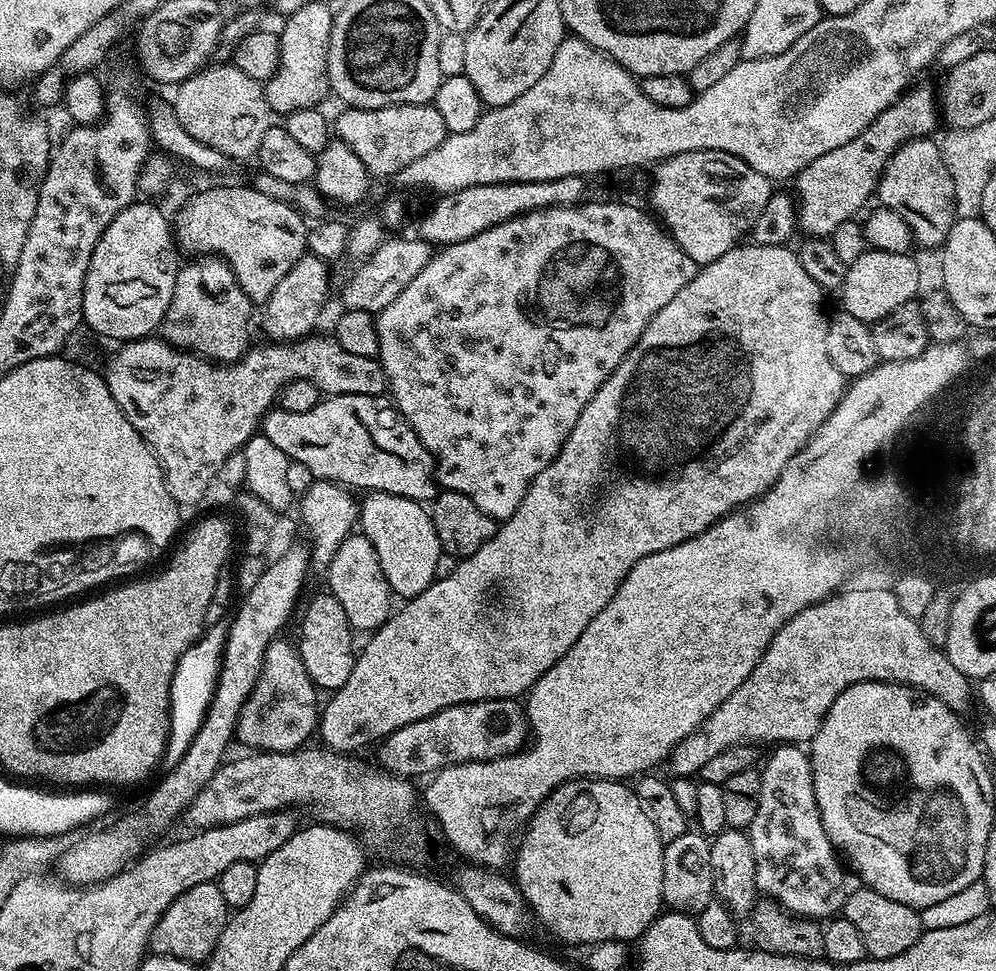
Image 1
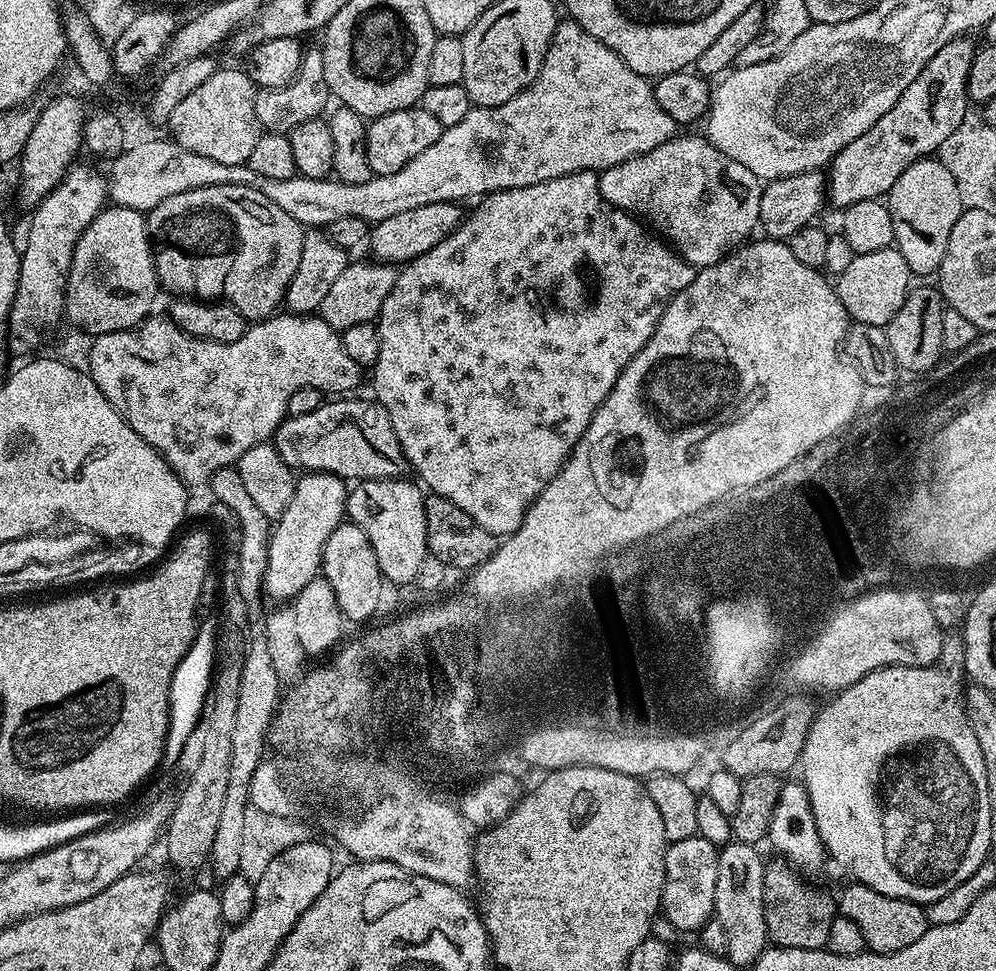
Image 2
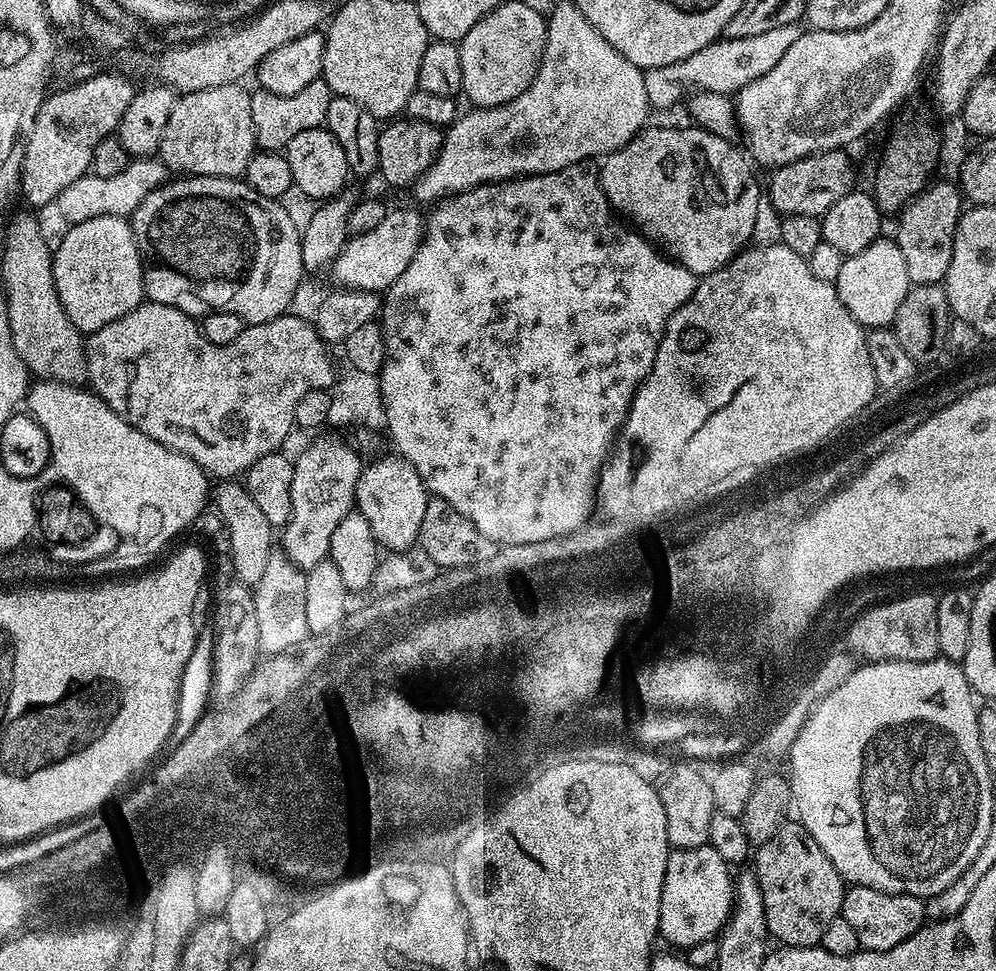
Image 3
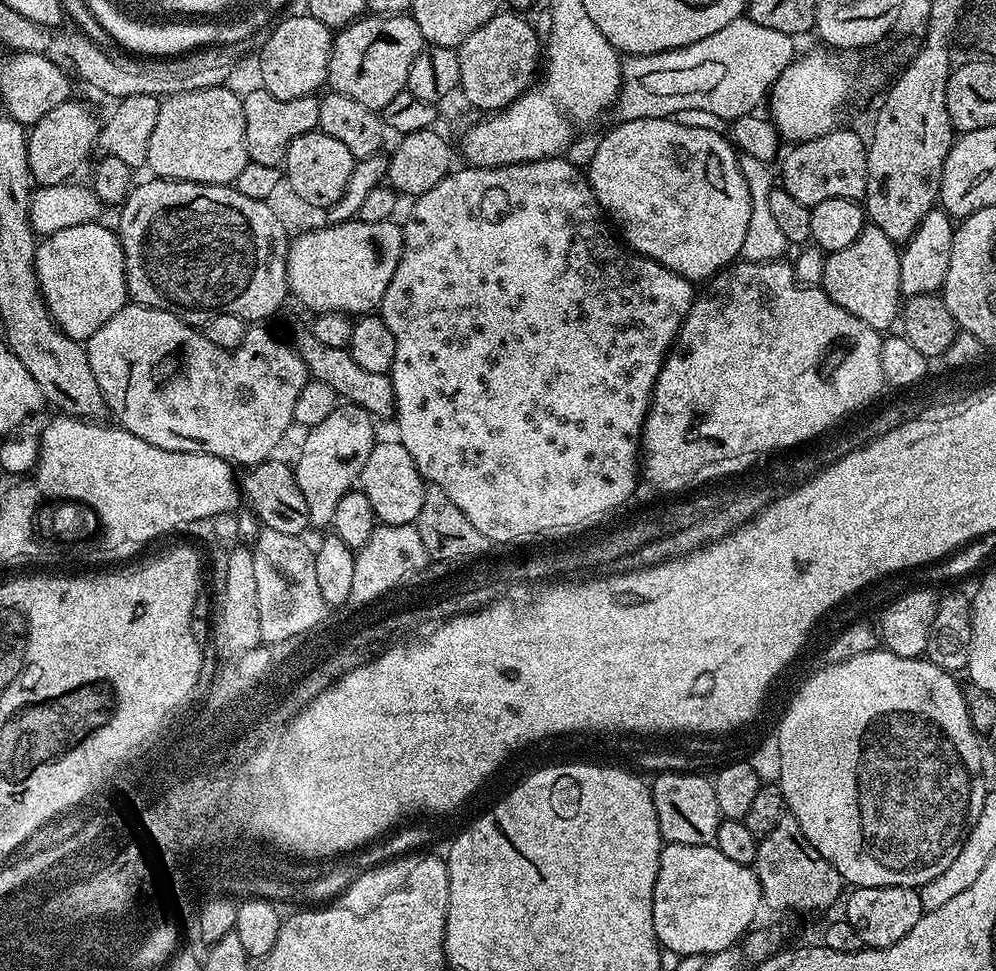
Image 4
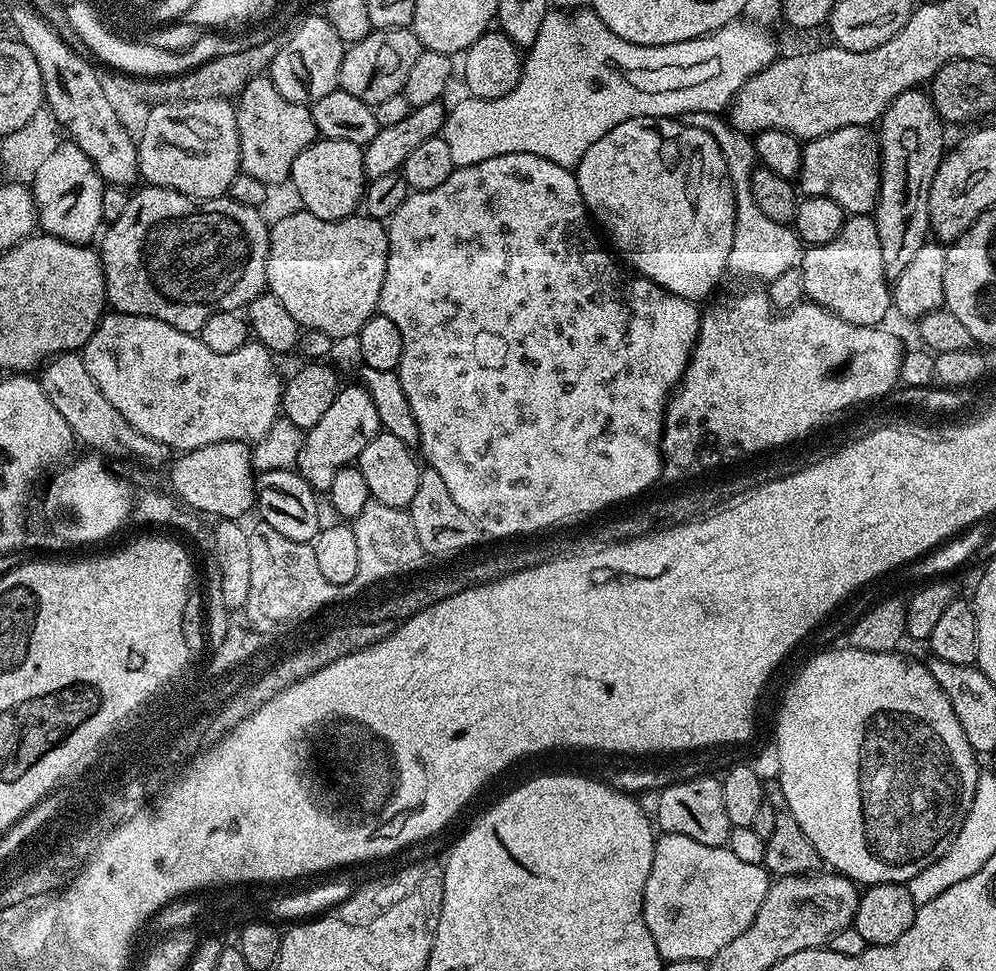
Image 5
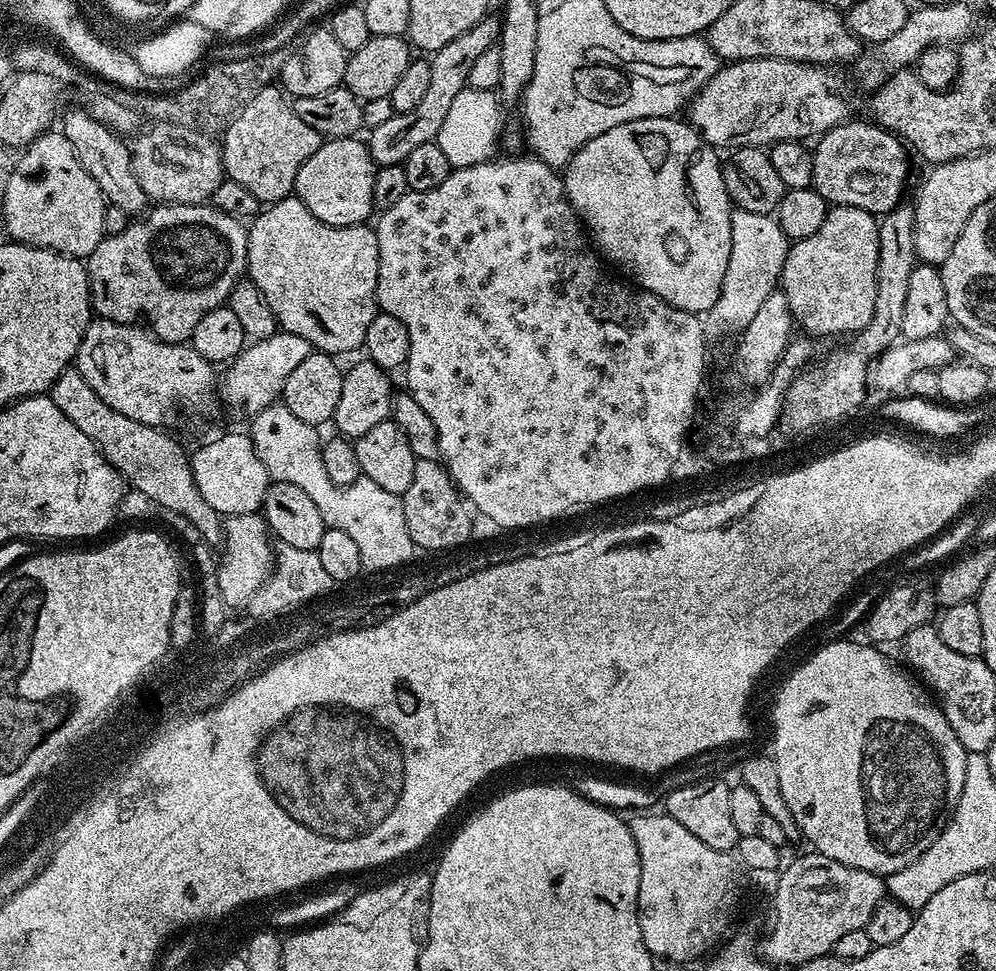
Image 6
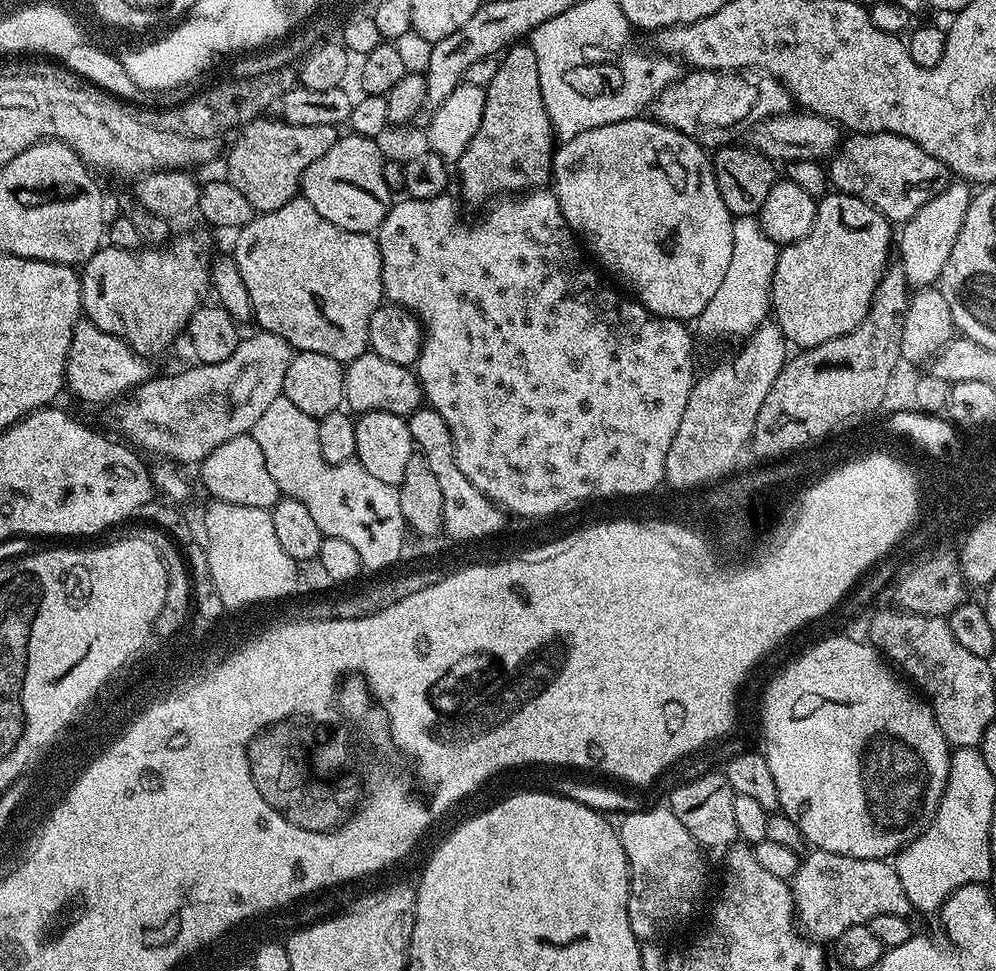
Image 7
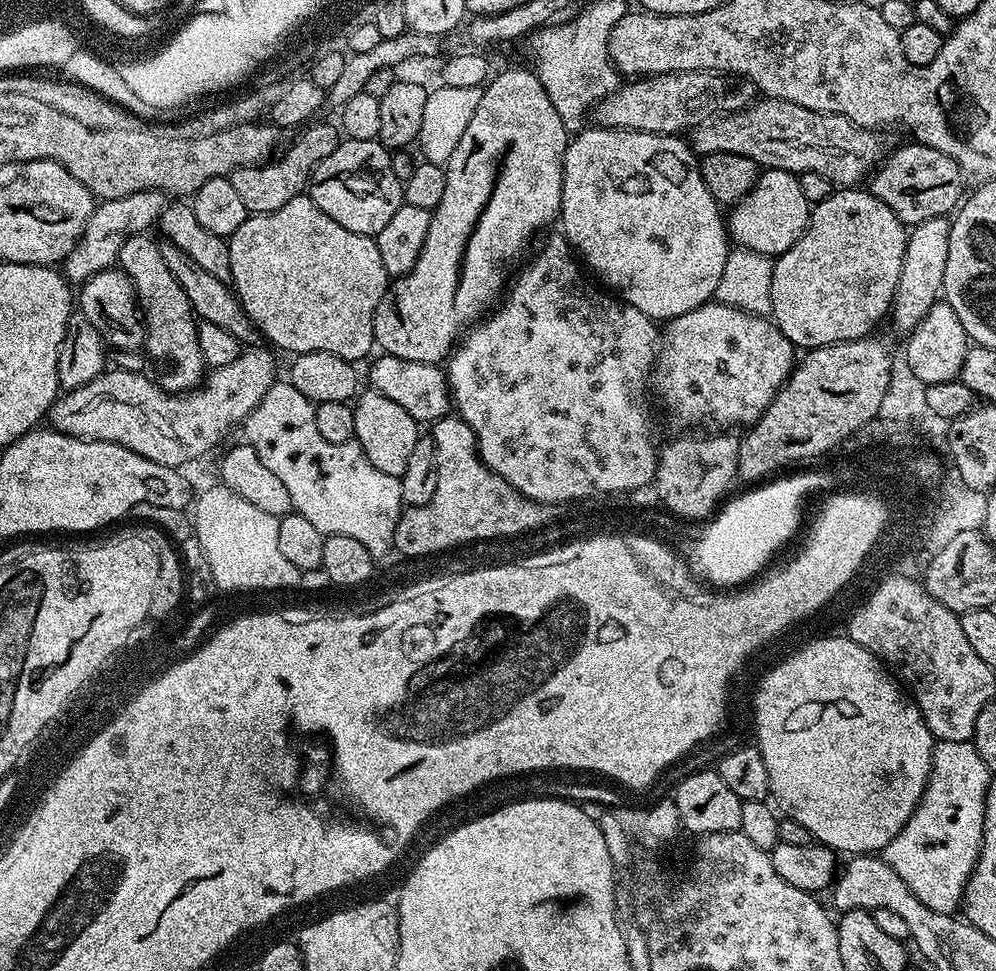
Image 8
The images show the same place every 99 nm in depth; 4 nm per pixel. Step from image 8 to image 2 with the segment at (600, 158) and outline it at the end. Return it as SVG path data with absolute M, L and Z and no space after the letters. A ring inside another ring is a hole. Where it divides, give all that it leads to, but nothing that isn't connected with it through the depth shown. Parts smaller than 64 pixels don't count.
M677 134L646 154L632 156L618 166L604 169L599 177L600 193L606 202L647 222L686 263L697 269L708 268L724 259L737 246L743 245L753 235L751 232L757 231L760 223L758 206L762 181L750 174L742 162L734 162L734 158L722 154L722 150L715 148L703 135Z

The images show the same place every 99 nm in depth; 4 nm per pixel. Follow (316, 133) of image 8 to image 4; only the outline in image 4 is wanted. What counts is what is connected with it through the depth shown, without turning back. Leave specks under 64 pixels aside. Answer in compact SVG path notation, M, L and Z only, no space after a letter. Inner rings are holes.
M263 90L244 92L244 117L246 118L246 146L248 158L253 164L280 166L288 152L290 142L302 134L313 131L319 125L318 110L320 101L316 96L279 100L274 94Z

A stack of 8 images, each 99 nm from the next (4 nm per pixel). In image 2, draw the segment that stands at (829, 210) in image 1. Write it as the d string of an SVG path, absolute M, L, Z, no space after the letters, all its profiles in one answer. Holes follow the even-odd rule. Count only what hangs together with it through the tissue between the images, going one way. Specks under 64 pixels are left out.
M963 35L946 42L946 46L942 46L942 50L938 50L938 54L934 54L934 58L926 62L926 66L922 66L918 78L914 78L914 82L910 82L910 86L902 90L898 102L894 102L894 106L890 106L890 110L886 110L886 114L882 114L882 118L878 118L878 122L874 122L874 126L870 126L870 130L862 134L862 138L854 138L854 142L850 142L850 146L846 146L833 158L831 164L827 165L826 196L837 210L846 209L854 202L887 197L894 182L898 182L898 174L902 174L906 166L936 154L942 142L966 120L969 115L968 108L970 109L968 98L970 66L978 51L977 45L972 45L968 40L971 39Z

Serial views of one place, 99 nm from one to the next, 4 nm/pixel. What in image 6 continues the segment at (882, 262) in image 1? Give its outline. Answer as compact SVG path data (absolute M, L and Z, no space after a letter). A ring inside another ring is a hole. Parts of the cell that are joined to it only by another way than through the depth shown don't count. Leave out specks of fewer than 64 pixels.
M837 204L829 207L815 234L789 247L779 287L786 294L793 321L799 327L801 324L809 337L855 334L872 321L879 229L877 217L871 212Z

